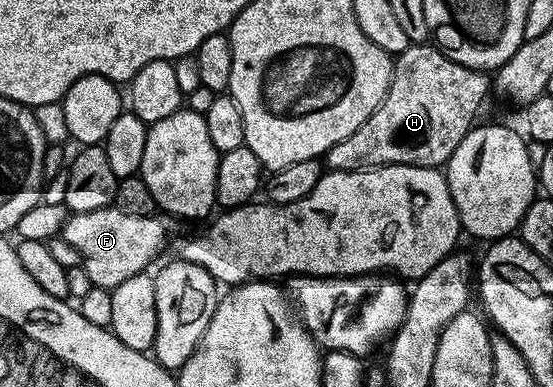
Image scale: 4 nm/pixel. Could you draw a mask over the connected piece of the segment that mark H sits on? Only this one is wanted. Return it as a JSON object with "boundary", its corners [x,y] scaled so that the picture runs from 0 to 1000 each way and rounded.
{"boundary":[[[745,114],[732,134],[711,152],[712,194],[691,266],[615,372],[586,401],[586,429],[599,439],[664,439],[675,429],[783,429],[805,432],[808,413],[825,393],[825,372],[859,323],[857,302],[872,261],[890,233],[890,212],[870,181],[850,181],[839,165],[817,158],[783,114]]]}

